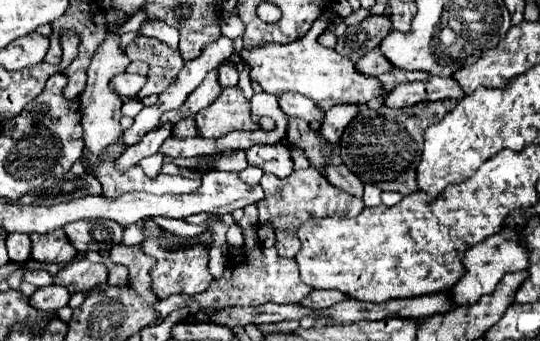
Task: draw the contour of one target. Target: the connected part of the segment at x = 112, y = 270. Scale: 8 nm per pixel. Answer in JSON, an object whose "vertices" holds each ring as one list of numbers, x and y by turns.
{"vertices":[[105,259,105,265,109,269,107,285,121,285,121,287,127,287,129,285,129,271,127,271,125,265,115,265,109,259]]}

